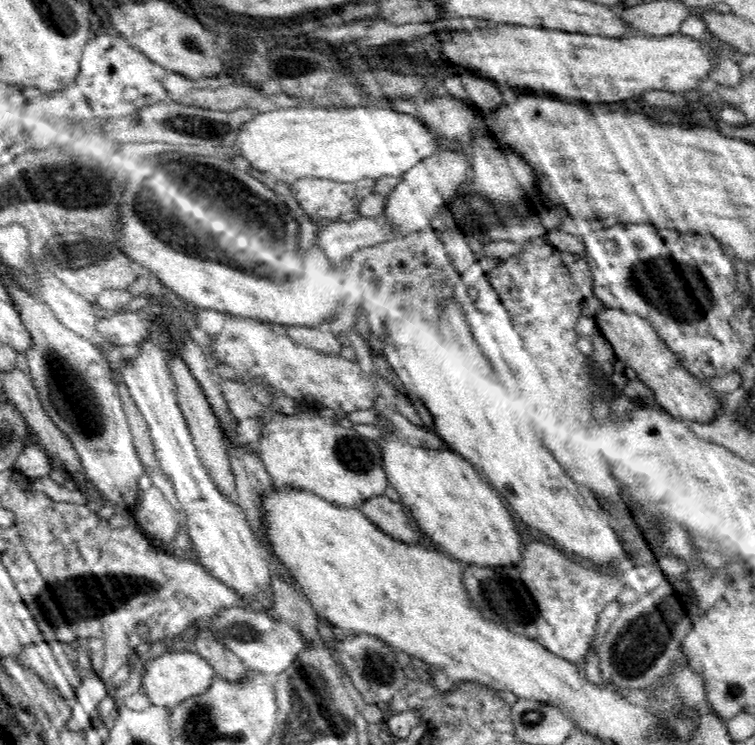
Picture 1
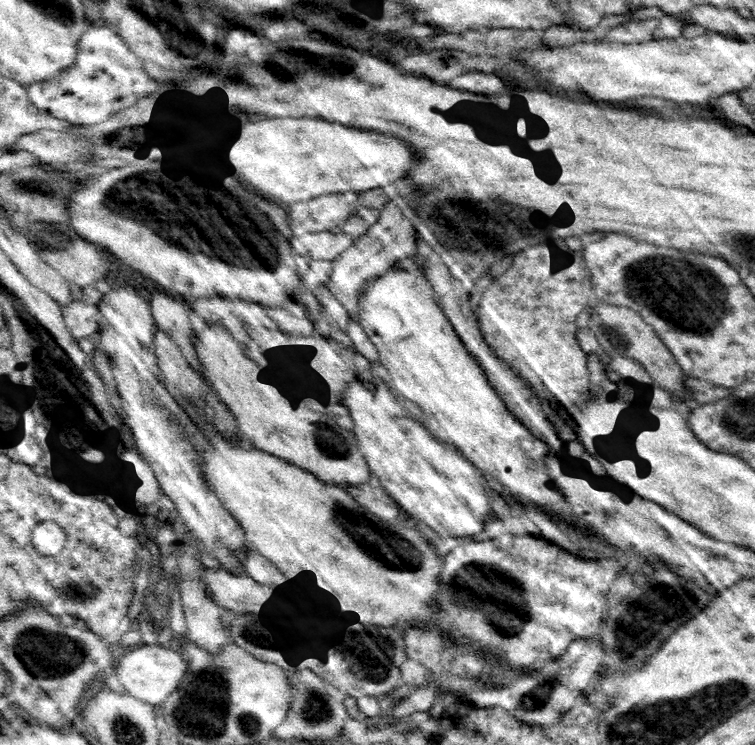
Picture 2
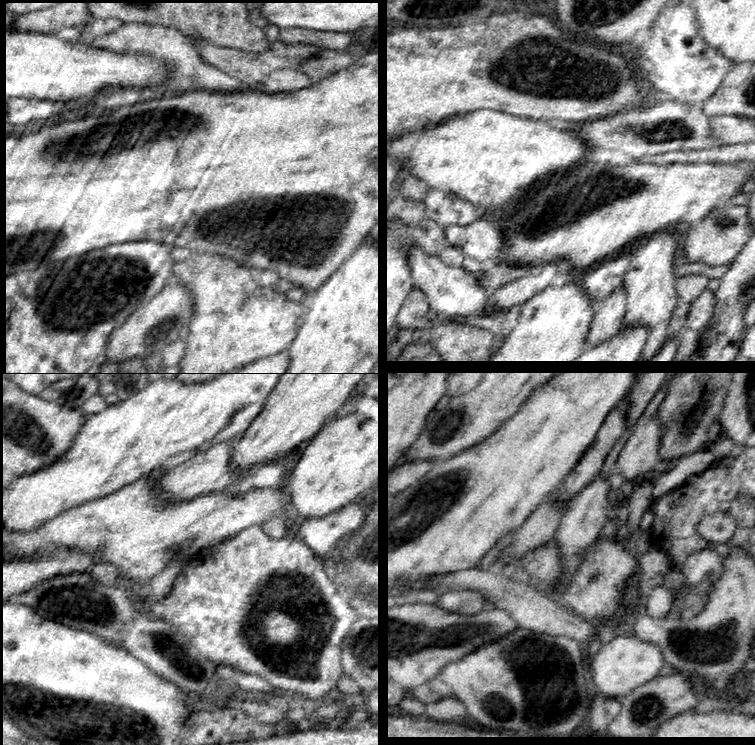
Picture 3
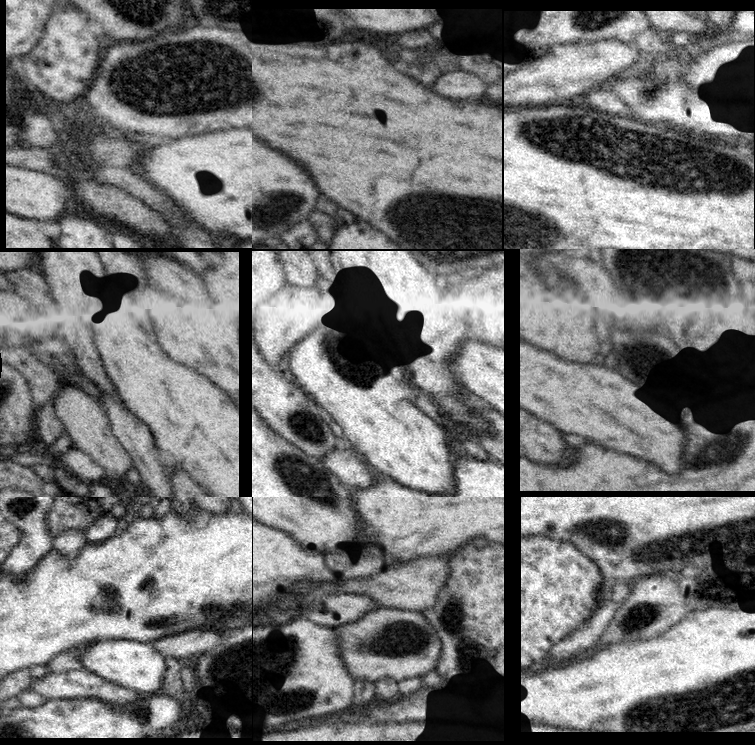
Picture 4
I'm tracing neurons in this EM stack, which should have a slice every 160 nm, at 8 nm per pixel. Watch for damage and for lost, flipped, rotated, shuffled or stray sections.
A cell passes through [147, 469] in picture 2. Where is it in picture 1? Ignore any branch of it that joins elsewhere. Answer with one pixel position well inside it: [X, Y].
[158, 520]

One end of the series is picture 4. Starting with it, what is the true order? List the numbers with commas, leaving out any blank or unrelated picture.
4, 3, 2, 1

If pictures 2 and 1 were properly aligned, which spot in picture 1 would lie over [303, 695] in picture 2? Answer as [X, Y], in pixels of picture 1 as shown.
[312, 700]

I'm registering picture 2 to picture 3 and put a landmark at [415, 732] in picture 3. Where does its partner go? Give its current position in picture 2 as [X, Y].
[349, 740]

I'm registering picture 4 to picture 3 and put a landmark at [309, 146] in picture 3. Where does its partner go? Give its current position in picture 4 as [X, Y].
[442, 152]

